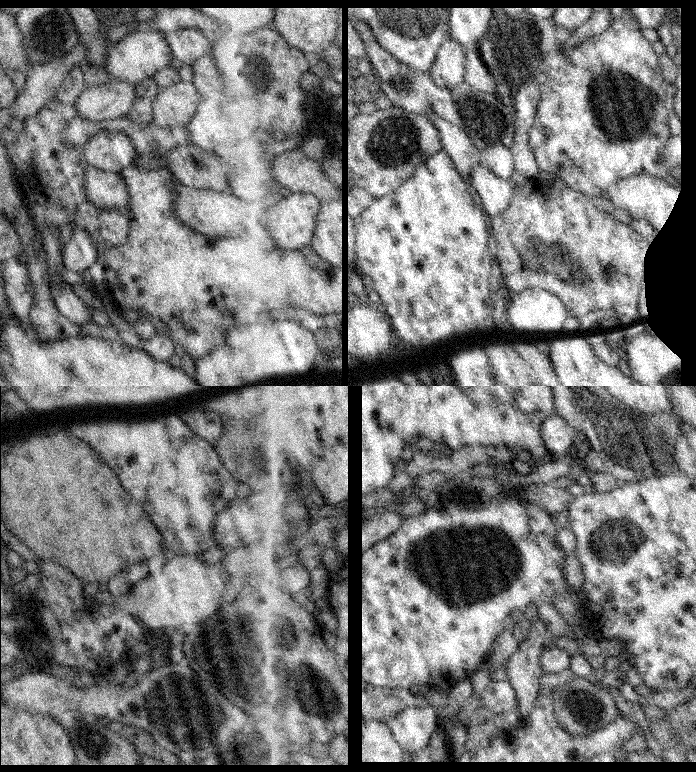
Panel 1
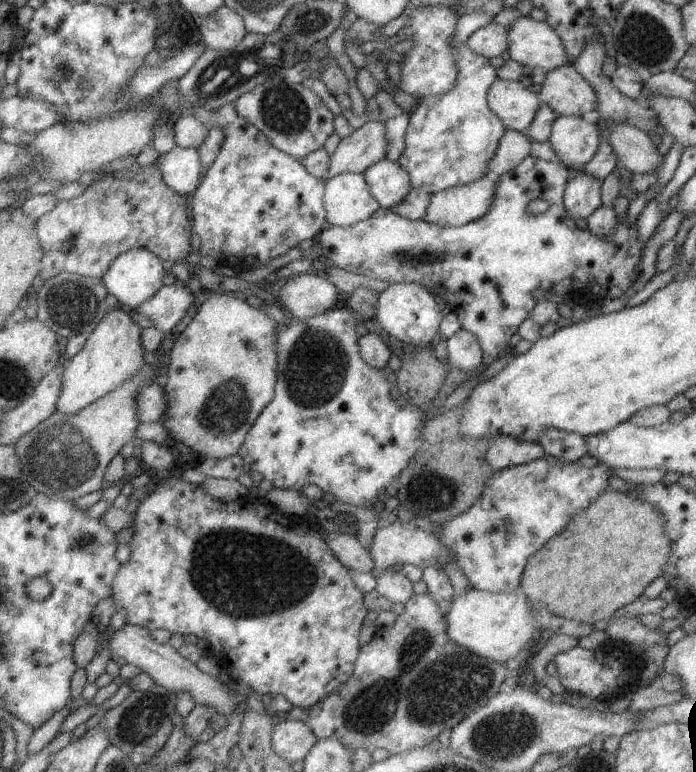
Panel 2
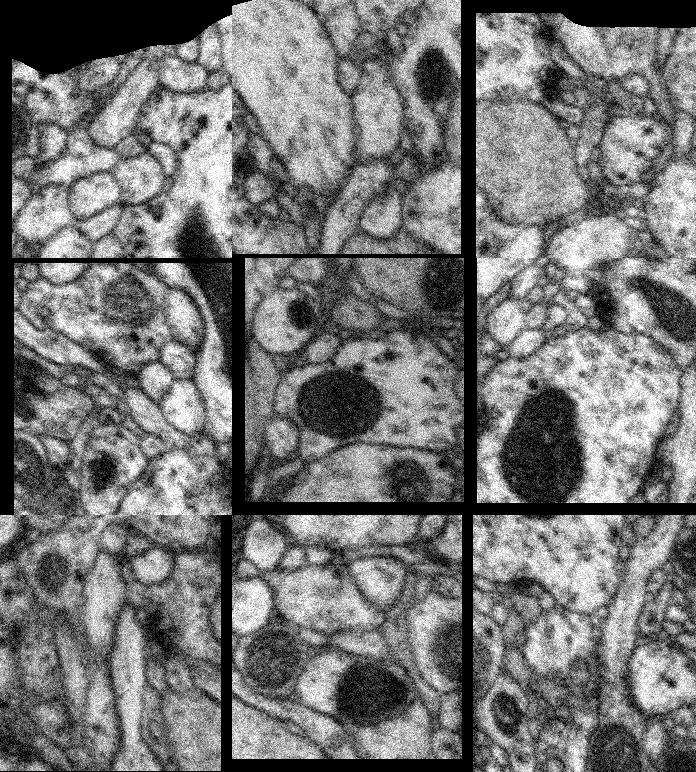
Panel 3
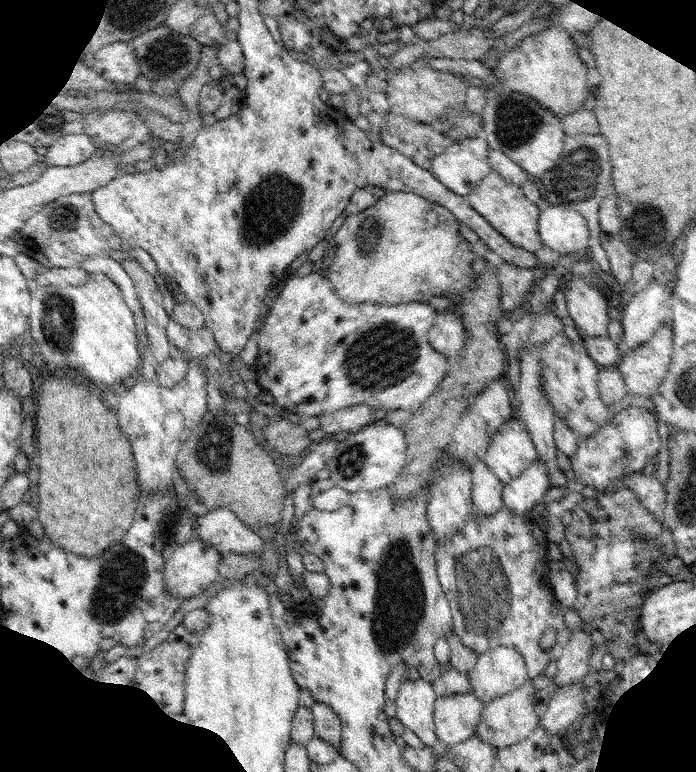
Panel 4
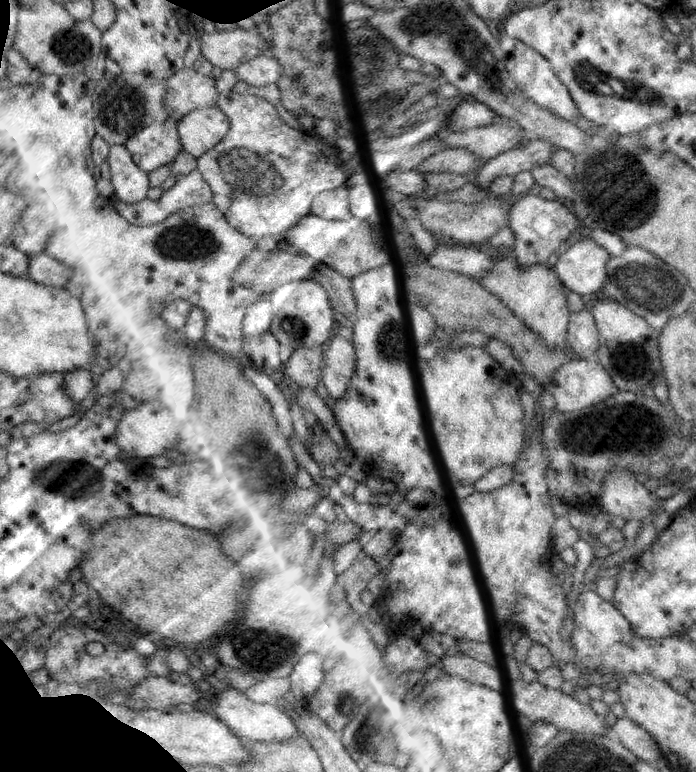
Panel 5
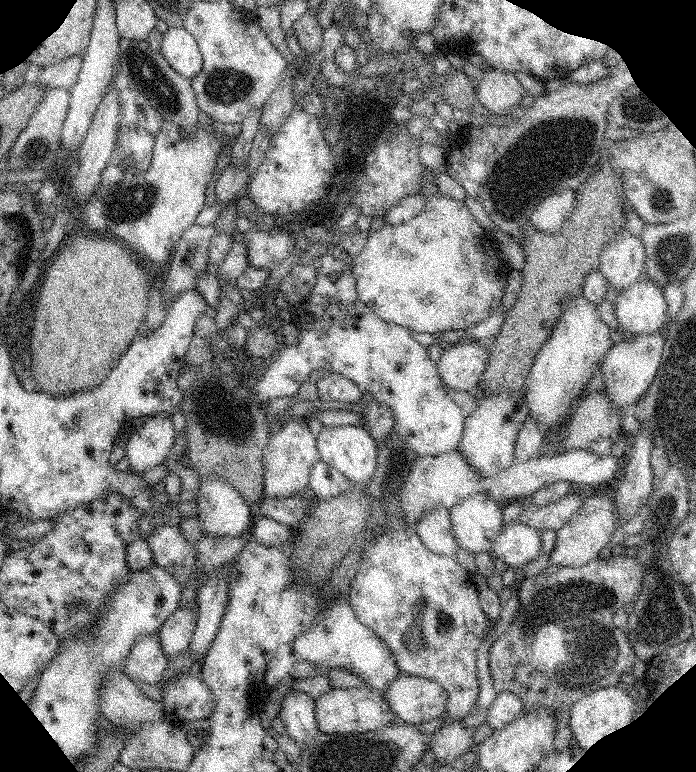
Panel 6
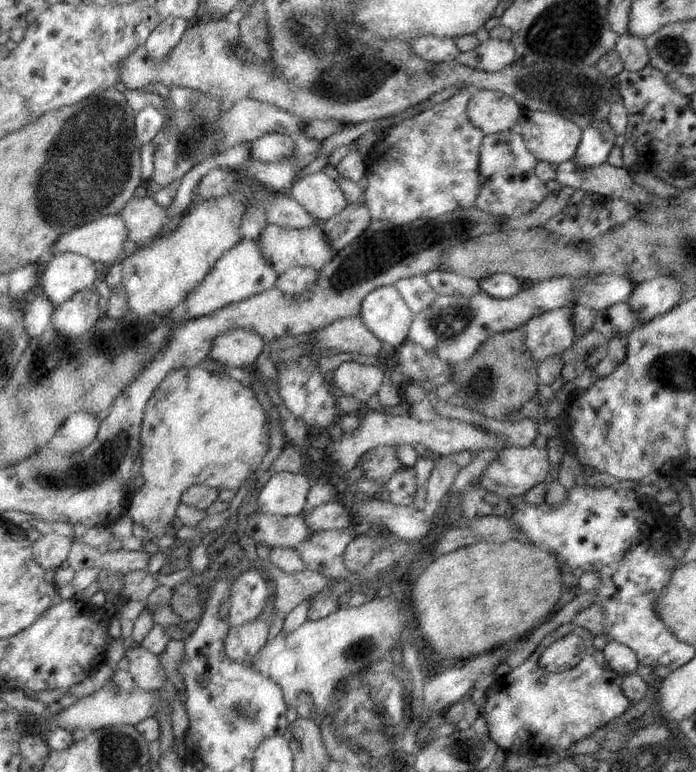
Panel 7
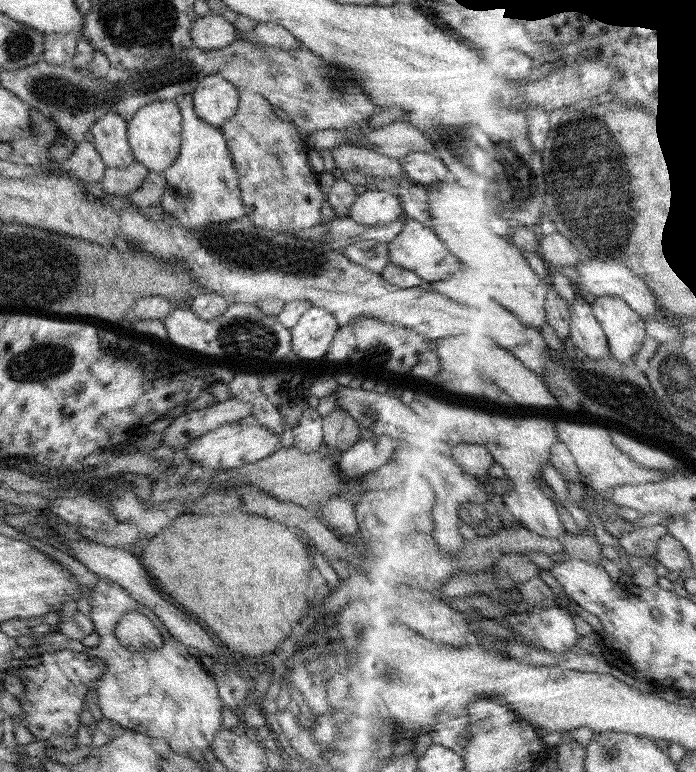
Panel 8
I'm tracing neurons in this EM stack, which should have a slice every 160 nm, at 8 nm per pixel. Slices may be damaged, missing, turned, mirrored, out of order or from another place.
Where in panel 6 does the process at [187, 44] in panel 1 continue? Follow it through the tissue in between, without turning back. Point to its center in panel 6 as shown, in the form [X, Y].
[507, 706]

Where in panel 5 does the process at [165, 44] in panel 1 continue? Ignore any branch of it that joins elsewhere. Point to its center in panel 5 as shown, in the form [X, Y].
[227, 50]

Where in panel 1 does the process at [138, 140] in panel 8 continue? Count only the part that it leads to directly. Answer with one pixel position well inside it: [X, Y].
[112, 151]

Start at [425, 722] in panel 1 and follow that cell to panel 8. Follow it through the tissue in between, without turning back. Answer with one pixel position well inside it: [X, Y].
[438, 770]

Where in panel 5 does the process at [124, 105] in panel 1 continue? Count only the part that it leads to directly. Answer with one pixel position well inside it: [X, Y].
[185, 91]

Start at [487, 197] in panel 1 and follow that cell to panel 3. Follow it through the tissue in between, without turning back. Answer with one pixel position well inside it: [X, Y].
[154, 567]

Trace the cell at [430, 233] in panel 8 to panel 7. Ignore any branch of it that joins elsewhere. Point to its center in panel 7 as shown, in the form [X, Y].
[282, 249]

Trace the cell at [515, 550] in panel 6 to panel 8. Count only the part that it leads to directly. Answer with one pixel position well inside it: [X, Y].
[426, 169]

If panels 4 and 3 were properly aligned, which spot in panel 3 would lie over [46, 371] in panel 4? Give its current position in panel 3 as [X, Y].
[611, 218]

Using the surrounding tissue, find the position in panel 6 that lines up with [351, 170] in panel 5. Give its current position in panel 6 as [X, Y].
[478, 572]

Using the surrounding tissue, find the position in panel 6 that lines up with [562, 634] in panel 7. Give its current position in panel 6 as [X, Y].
[16, 317]

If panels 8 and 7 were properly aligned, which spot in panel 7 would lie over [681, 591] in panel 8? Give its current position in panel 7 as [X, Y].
[39, 601]

